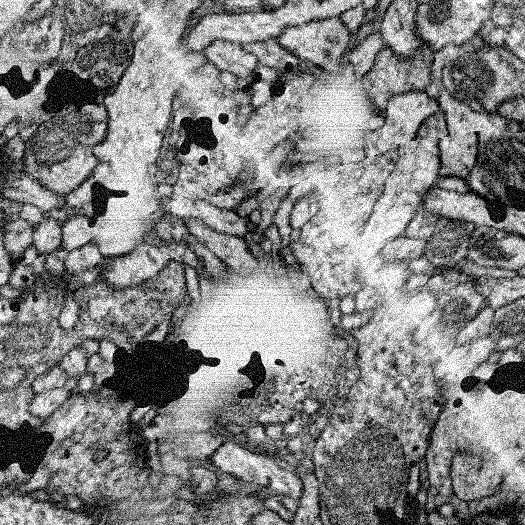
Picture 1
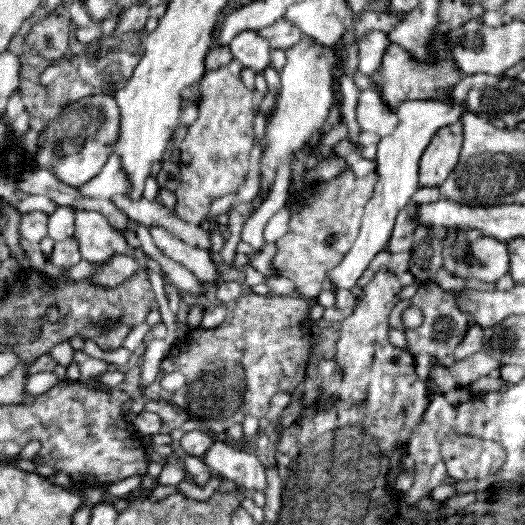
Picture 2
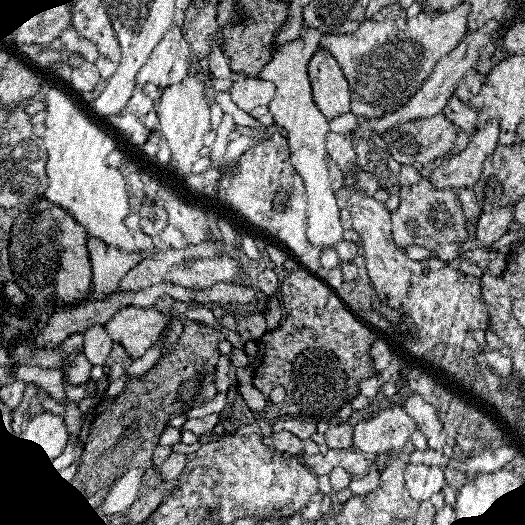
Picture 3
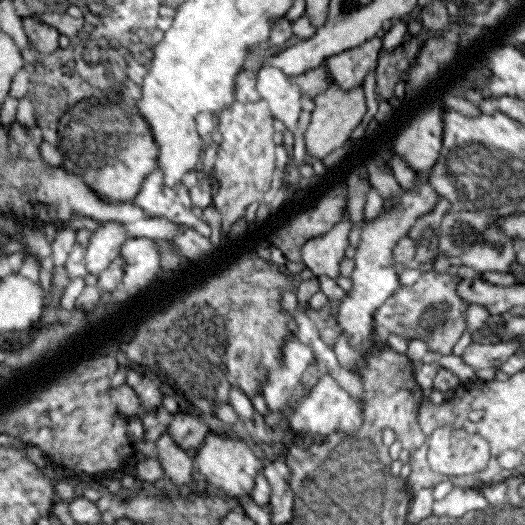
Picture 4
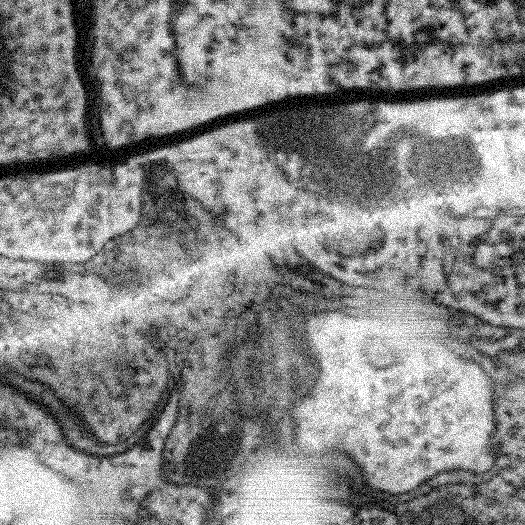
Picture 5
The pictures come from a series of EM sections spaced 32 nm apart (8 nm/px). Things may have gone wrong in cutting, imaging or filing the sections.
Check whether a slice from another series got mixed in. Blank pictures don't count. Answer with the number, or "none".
5

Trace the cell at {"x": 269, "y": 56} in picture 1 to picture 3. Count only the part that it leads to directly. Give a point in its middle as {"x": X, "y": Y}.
{"x": 145, "y": 97}

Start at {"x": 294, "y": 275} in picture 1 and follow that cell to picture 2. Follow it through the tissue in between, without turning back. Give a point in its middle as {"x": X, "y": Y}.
{"x": 281, "y": 285}

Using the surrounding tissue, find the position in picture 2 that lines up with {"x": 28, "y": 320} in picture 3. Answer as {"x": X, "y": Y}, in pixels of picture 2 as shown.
{"x": 24, "y": 163}

